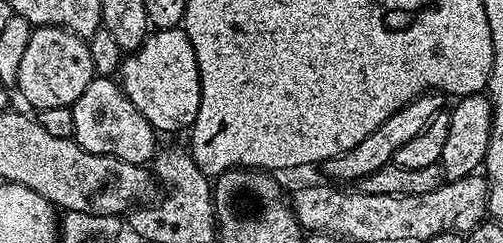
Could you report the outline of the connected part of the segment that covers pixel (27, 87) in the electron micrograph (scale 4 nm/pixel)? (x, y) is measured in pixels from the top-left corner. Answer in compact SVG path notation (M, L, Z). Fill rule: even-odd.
M39 26L27 44L27 53L19 64L16 89L40 112L47 108L71 106L83 96L94 78L89 43L61 26Z

